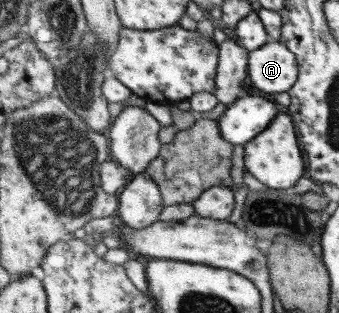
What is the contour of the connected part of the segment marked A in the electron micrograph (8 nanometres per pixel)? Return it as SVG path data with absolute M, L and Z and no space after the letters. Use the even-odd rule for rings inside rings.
M270 41L250 53L248 73L255 92L272 96L289 93L298 83L300 72L295 53L280 41Z

